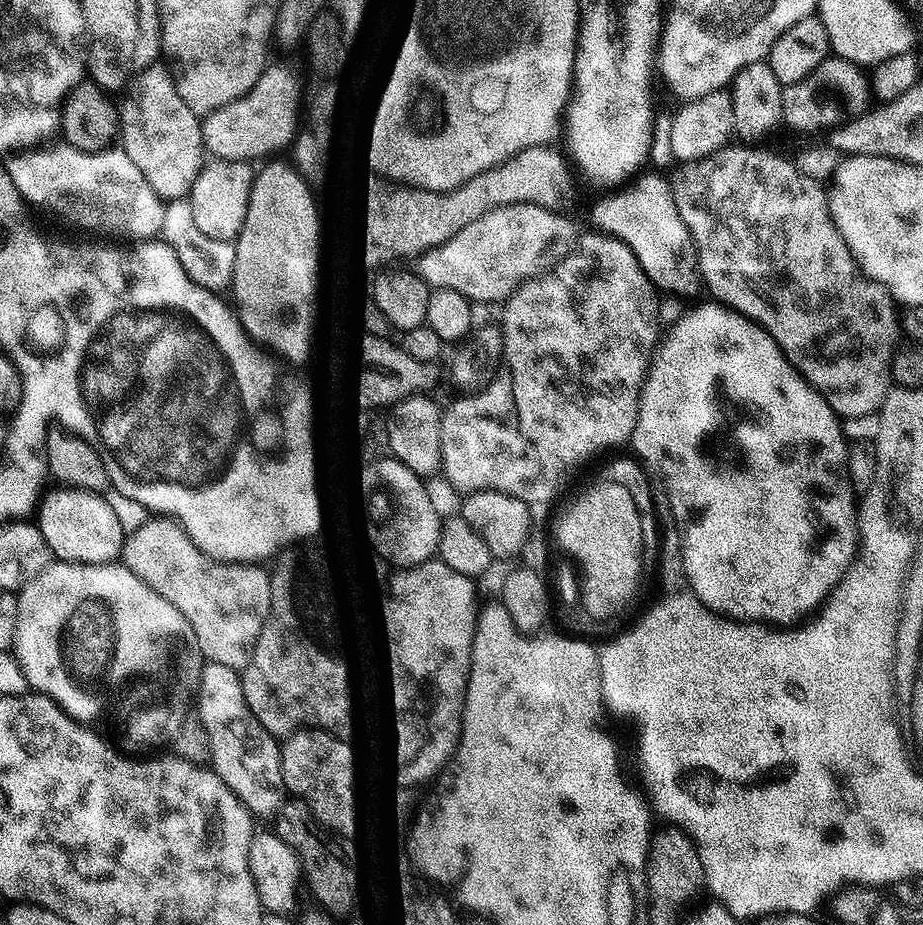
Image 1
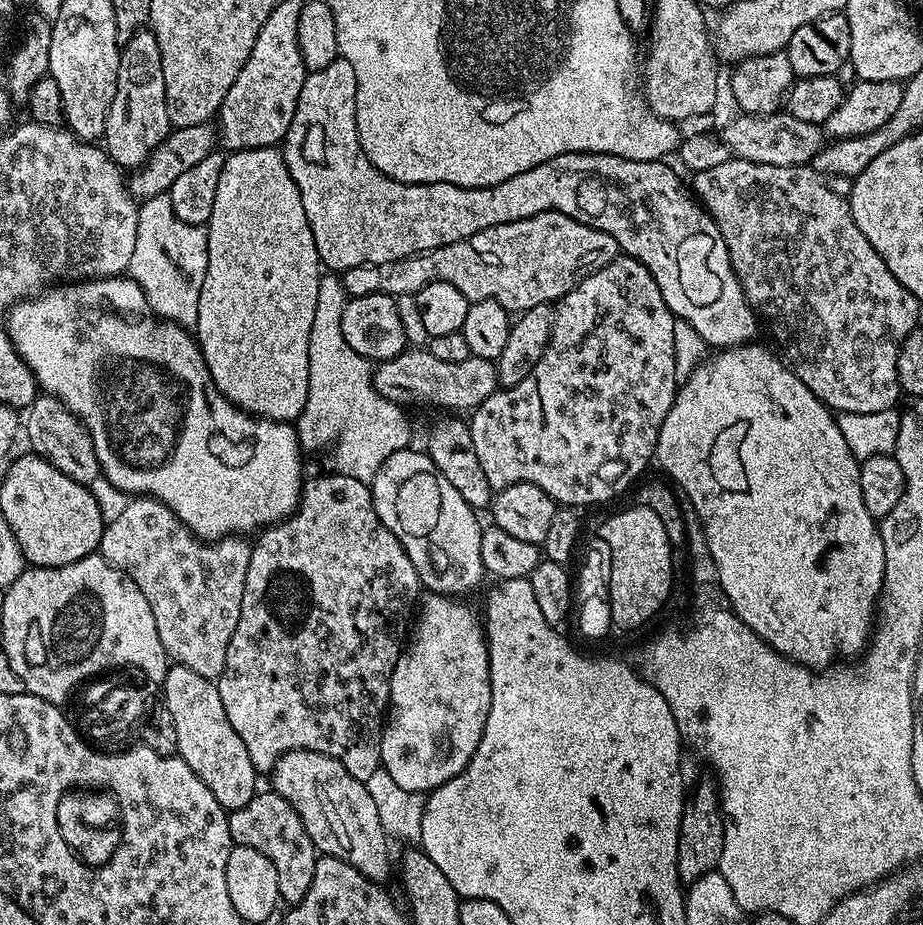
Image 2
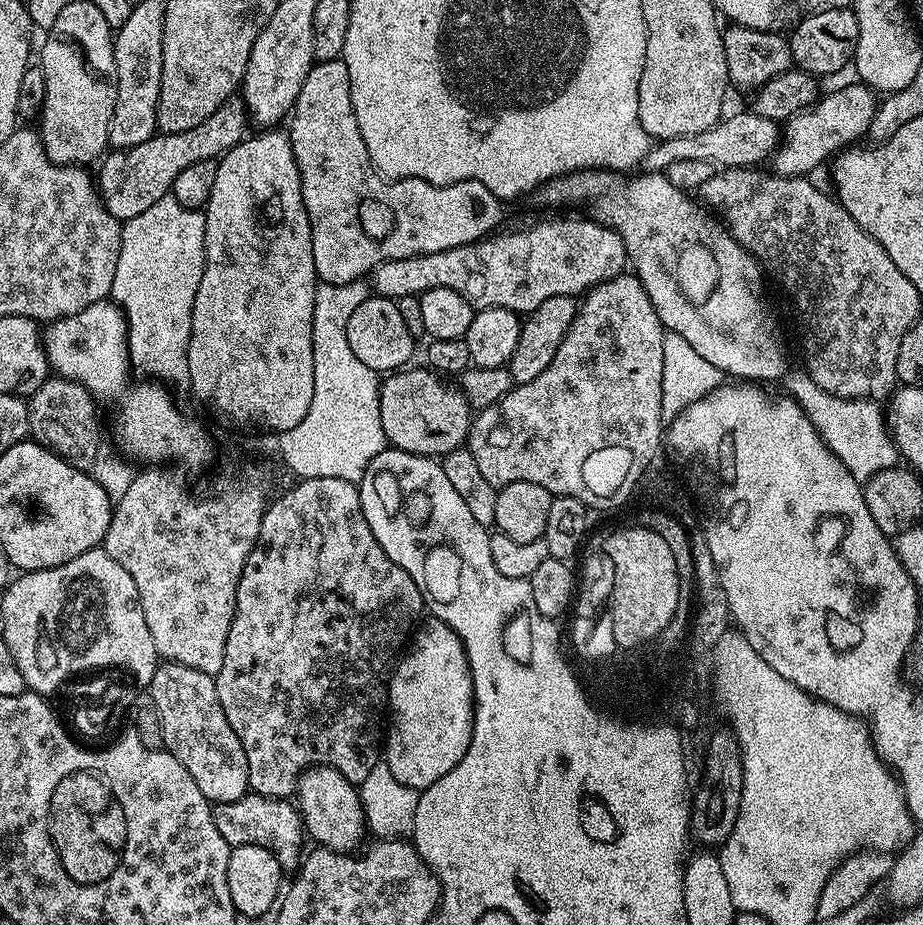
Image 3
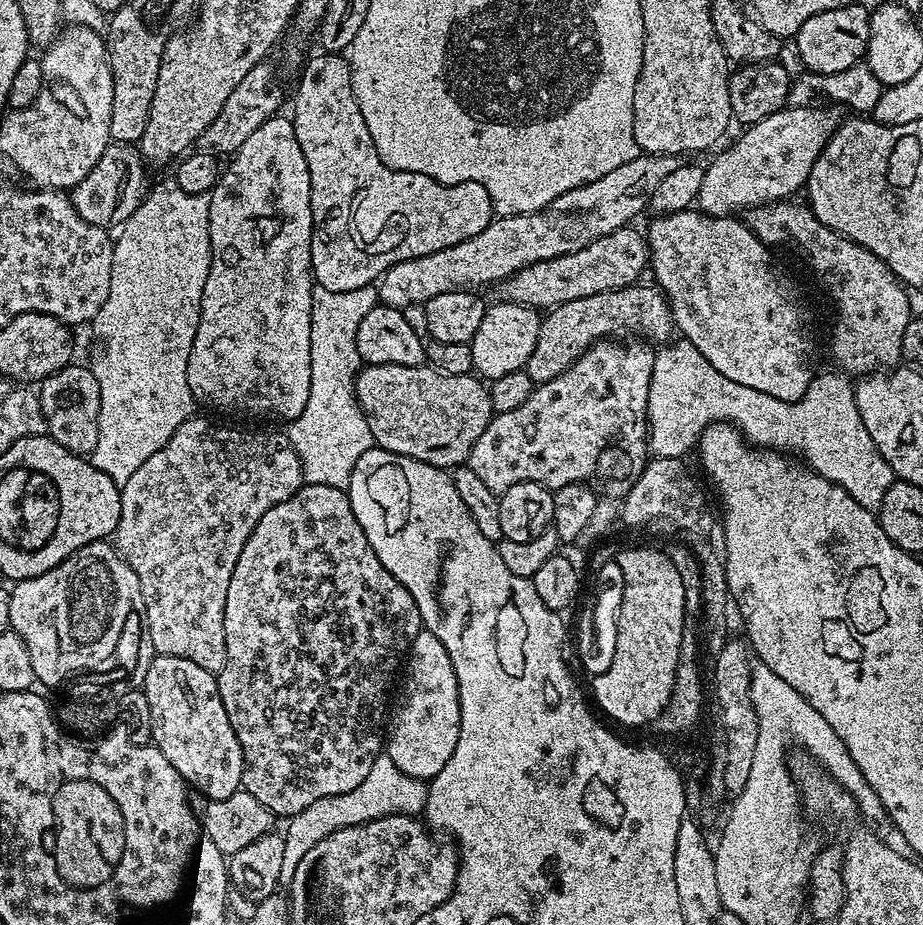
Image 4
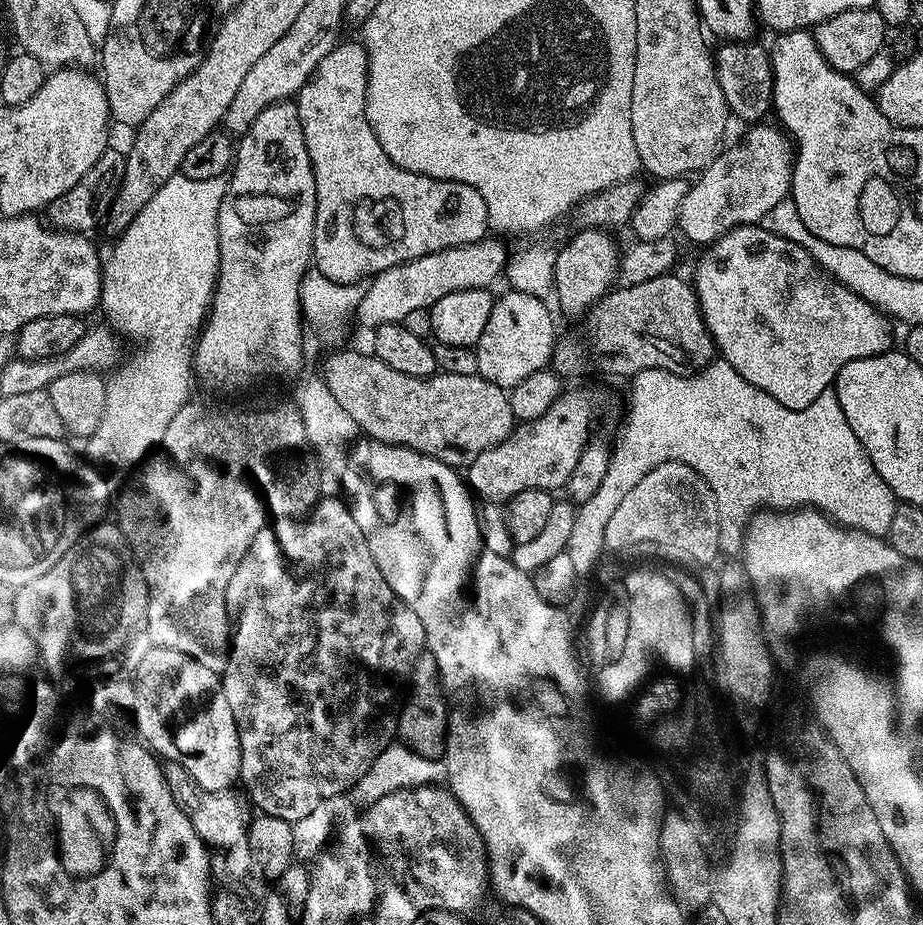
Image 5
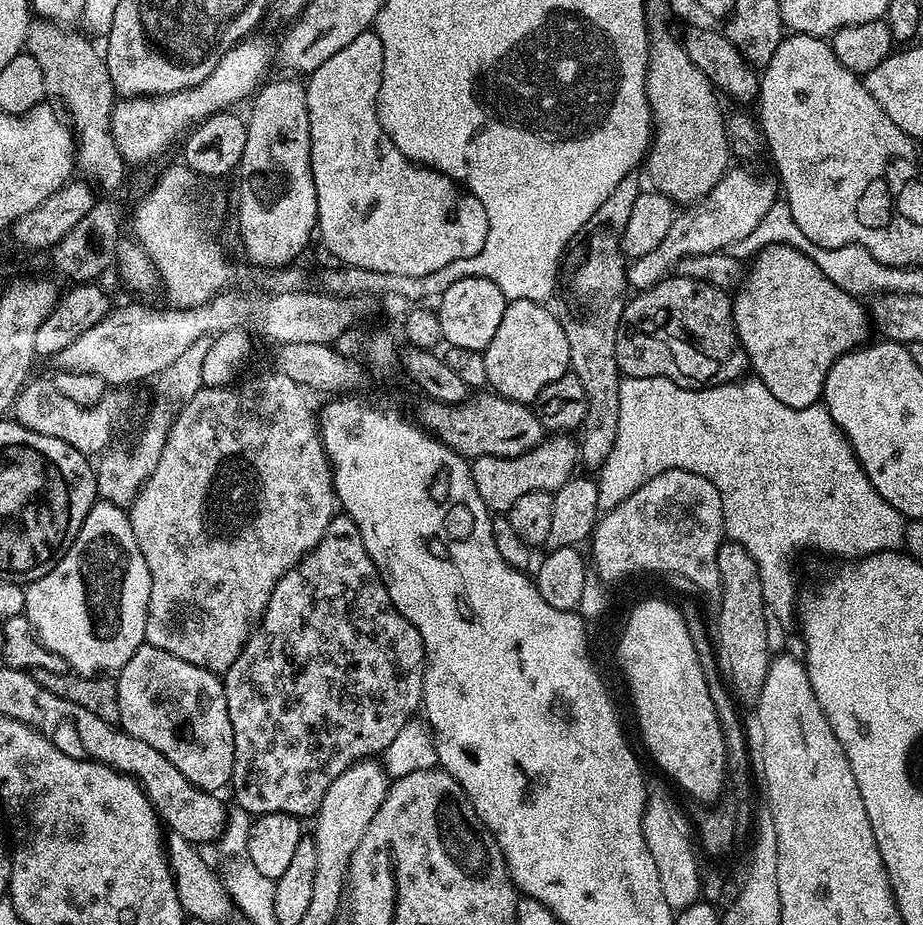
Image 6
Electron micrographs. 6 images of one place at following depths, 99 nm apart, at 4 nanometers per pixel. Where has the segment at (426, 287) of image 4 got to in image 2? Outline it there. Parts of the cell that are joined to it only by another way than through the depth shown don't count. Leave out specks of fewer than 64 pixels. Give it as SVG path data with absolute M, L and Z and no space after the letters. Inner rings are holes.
M787 110L771 112L769 116L750 116L736 114L724 128L722 143L735 159L746 162L762 162L762 166L811 165L814 157L824 149L826 133L818 124L802 122Z

